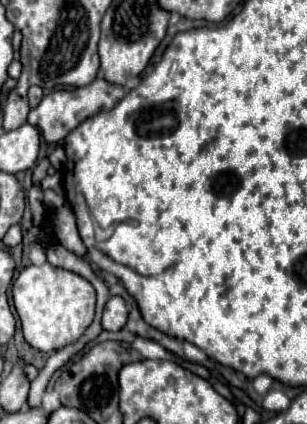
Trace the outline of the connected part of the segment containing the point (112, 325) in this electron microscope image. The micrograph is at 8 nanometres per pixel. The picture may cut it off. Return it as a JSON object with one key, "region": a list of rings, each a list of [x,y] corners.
{"region":[[[110,297],[110,301],[106,303],[104,315],[102,315],[102,327],[106,331],[120,331],[126,325],[128,319],[128,311],[124,305],[122,297]]]}

